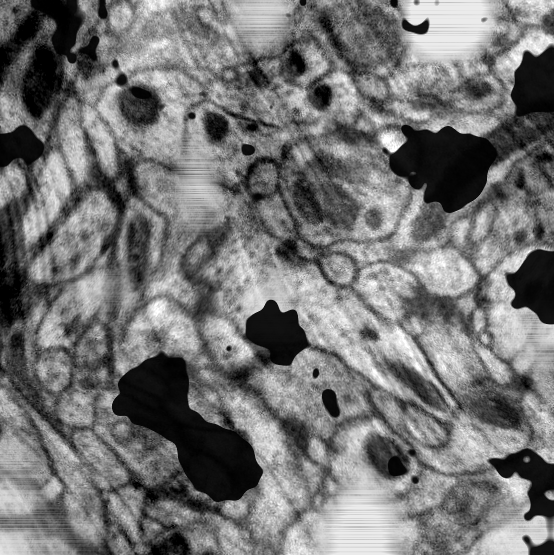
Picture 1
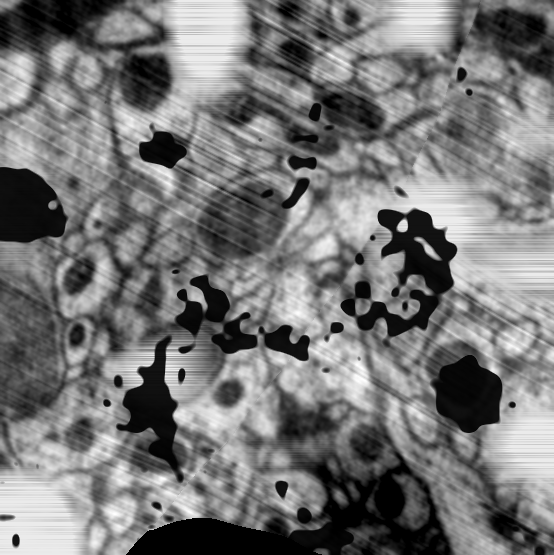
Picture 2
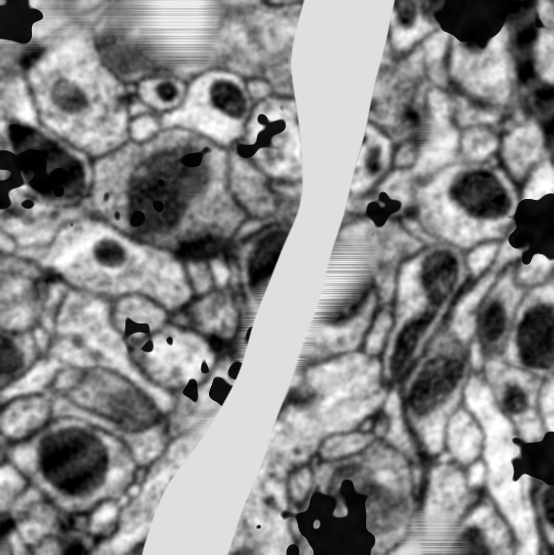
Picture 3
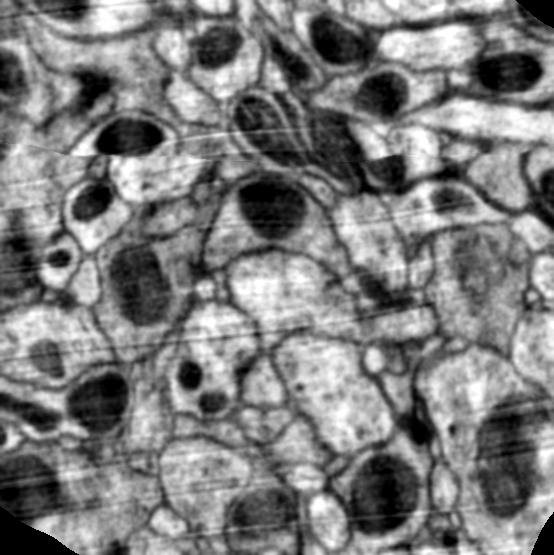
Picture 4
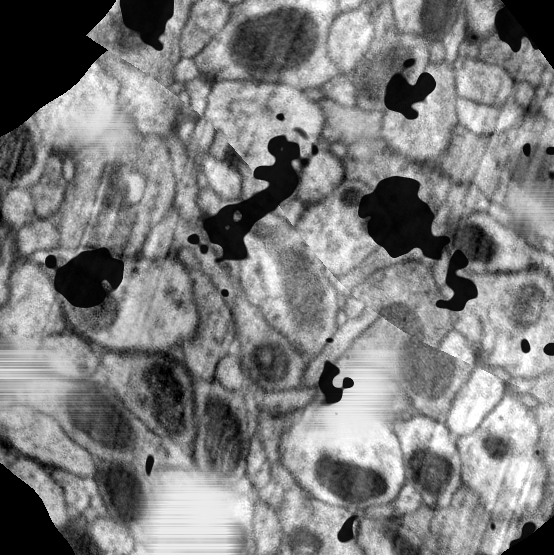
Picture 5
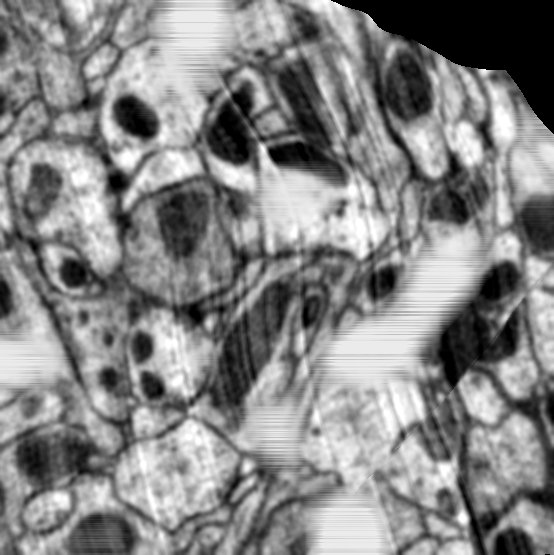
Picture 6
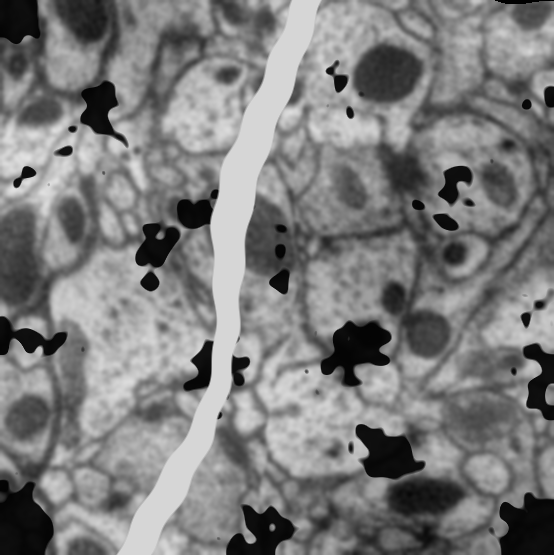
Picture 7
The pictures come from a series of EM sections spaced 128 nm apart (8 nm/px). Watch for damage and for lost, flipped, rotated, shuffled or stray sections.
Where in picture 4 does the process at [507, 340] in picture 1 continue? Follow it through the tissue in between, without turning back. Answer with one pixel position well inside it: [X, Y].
[164, 519]

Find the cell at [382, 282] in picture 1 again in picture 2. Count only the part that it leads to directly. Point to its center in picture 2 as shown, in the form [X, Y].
[338, 366]

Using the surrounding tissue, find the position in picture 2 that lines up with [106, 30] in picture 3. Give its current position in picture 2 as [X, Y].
[14, 410]

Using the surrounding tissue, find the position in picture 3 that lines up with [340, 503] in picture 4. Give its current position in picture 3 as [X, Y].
[31, 422]

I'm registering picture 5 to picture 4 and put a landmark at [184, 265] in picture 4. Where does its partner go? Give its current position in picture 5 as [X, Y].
[362, 338]

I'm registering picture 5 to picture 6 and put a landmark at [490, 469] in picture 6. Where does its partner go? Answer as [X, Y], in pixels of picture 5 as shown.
[32, 300]

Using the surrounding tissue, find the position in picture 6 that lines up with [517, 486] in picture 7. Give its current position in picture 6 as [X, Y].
[4, 527]

